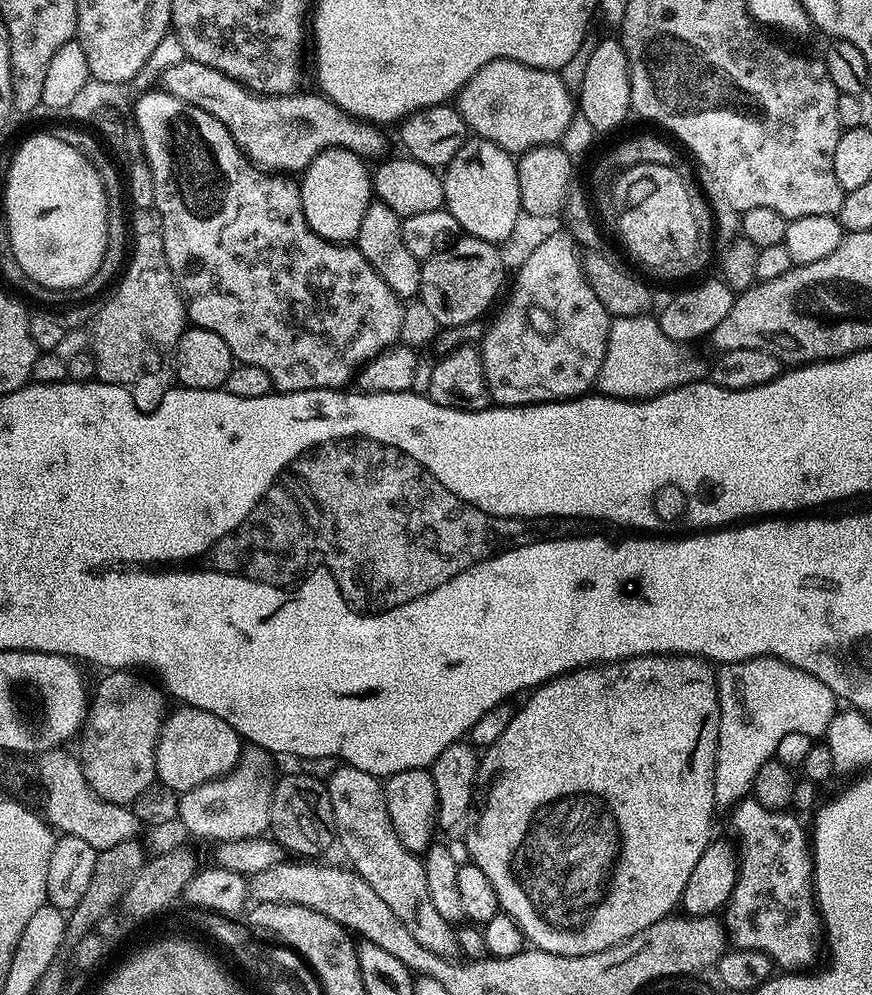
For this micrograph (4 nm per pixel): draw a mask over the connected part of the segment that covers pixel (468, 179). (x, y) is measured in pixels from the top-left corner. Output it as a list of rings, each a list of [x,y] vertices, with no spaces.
[[[479,138],[465,139],[463,146],[442,172],[444,199],[450,214],[469,236],[477,236],[497,246],[512,236],[516,219],[522,216],[520,187],[513,153],[494,142]]]

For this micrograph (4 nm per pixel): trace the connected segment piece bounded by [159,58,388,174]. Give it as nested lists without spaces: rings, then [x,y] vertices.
[[[180,58],[161,74],[159,87],[190,106],[206,110],[206,114],[214,114],[249,159],[274,170],[303,173],[323,148],[345,148],[368,162],[379,161],[387,153],[388,140],[381,125],[352,115],[323,94],[256,95],[218,70],[187,58]]]

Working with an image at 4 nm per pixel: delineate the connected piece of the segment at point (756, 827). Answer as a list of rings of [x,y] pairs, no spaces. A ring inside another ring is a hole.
[[[754,798],[739,801],[730,815],[733,826],[740,831],[740,873],[736,876],[732,899],[726,905],[726,929],[731,943],[737,948],[754,948],[764,952],[777,969],[788,974],[811,969],[808,967],[820,956],[822,921],[814,899],[814,861],[803,828],[791,811],[771,812]]]

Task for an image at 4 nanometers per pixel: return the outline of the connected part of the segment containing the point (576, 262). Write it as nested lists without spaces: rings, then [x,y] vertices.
[[[560,236],[546,237],[521,262],[516,277],[513,280],[511,277],[507,292],[503,297],[504,305],[502,300],[495,309],[496,321],[483,329],[478,344],[489,397],[497,405],[518,408],[526,404],[550,404],[585,395],[591,389],[588,387],[591,384],[593,387],[600,375],[608,345],[610,317],[602,302],[598,302],[598,294],[590,290],[581,259],[572,253],[571,244]]]

